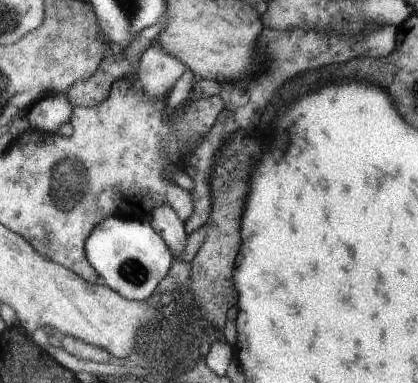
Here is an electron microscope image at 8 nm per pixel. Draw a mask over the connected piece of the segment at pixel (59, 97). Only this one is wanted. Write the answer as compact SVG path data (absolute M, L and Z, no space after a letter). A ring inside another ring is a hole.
M48 93L31 106L31 112L27 114L30 128L56 133L62 124L71 122L73 108L66 93Z

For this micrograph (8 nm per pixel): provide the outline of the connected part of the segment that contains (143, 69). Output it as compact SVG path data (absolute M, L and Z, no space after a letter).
M152 42L142 53L140 61L137 62L137 80L142 83L143 92L150 99L164 99L187 69L180 59L165 53L157 44Z

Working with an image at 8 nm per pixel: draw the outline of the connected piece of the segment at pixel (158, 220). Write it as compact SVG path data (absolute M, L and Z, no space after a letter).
M156 205L149 219L155 230L168 242L173 258L178 260L184 250L187 230L179 214L170 205Z

